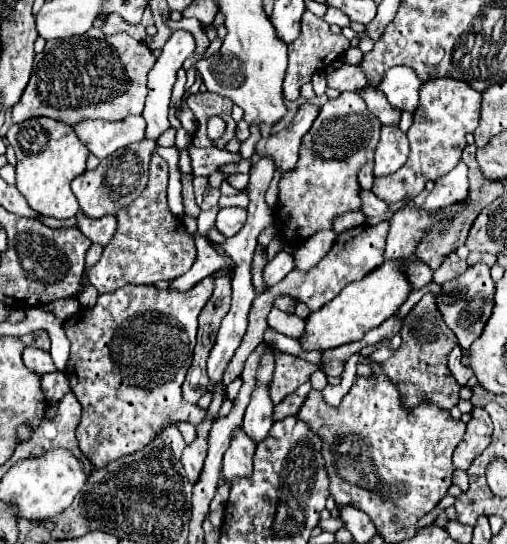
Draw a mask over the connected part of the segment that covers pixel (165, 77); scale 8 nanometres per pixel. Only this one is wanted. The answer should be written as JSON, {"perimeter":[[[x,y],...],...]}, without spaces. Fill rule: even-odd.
{"perimeter":[[[176,30],[172,32],[172,36],[168,38],[168,42],[162,48],[160,58],[156,60],[154,68],[148,74],[148,98],[146,98],[146,108],[144,108],[144,120],[146,120],[146,138],[150,140],[158,140],[162,132],[166,132],[170,128],[170,120],[168,120],[168,104],[170,104],[170,94],[172,94],[172,86],[176,82],[176,72],[182,68],[184,60],[190,58],[196,50],[196,40],[192,32],[186,30]]]}

